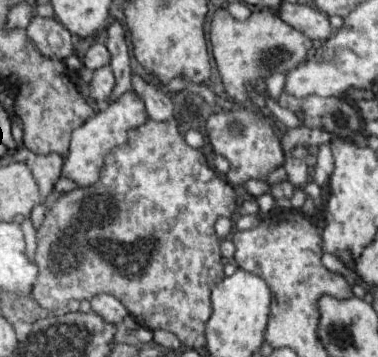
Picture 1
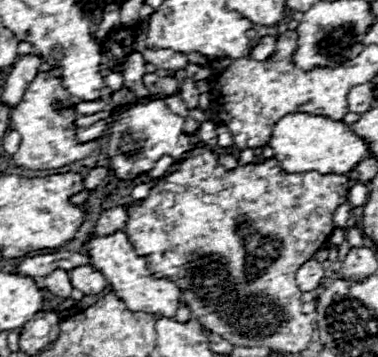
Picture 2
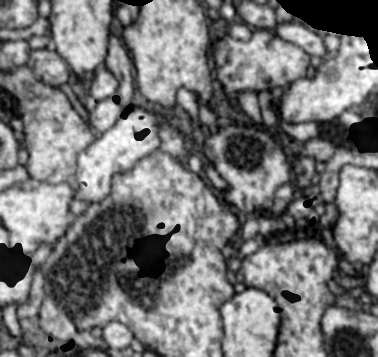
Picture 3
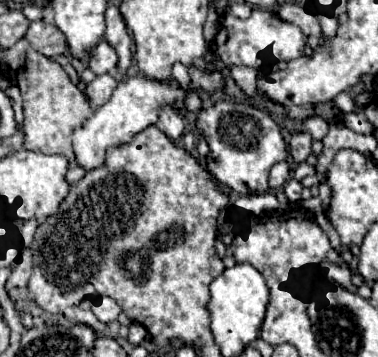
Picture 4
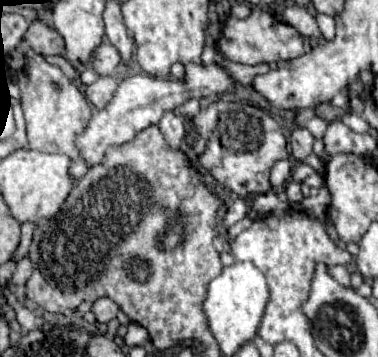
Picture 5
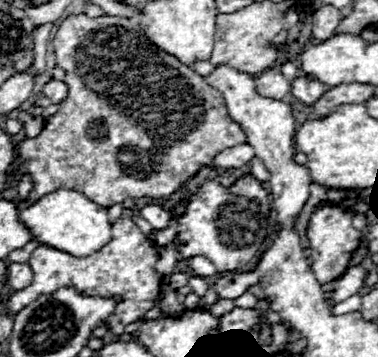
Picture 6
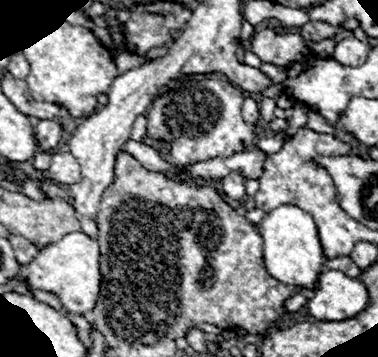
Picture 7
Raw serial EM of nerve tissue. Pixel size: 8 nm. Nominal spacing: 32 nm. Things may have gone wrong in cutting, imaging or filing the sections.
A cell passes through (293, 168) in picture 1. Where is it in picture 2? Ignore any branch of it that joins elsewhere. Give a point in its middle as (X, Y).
(163, 86)

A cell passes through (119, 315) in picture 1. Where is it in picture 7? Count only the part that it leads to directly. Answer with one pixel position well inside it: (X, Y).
(196, 339)

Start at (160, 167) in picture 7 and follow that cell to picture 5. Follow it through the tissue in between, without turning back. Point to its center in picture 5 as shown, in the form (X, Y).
(171, 125)

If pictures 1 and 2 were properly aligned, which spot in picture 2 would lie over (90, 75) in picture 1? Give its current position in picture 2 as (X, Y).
(76, 292)

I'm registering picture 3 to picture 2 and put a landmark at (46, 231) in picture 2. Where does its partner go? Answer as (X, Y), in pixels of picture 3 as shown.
(153, 70)

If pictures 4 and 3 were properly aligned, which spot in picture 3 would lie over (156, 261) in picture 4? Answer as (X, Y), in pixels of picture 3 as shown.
(165, 286)

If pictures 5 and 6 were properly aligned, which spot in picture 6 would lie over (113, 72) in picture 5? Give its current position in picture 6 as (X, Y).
(295, 95)

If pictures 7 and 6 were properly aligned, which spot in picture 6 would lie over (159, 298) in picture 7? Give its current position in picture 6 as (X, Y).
(108, 84)

